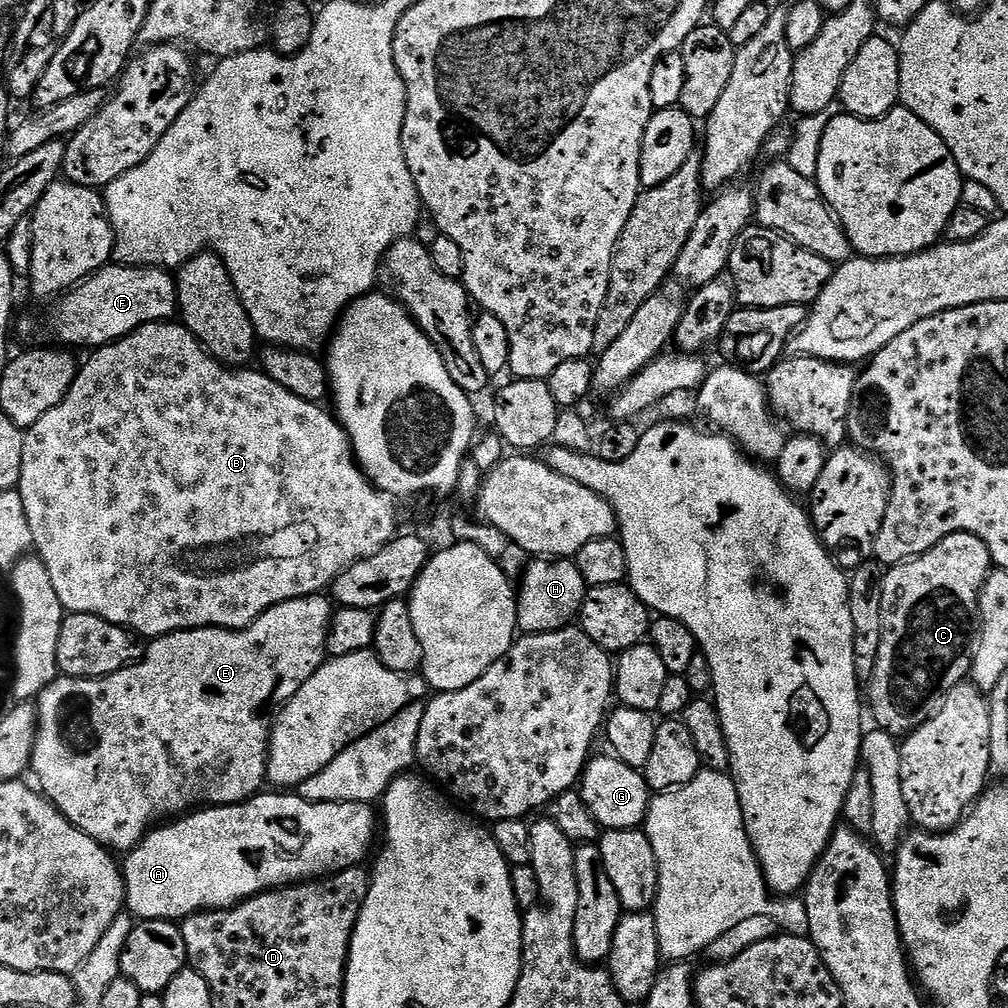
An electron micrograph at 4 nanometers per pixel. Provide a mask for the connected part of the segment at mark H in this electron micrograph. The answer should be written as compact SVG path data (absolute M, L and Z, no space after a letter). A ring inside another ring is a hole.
M568 558L533 559L524 569L520 582L517 591L517 627L525 635L552 632L569 625L579 615L588 589L575 561Z

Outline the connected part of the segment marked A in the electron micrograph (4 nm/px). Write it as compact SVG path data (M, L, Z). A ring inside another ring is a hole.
M276 790L268 791L243 800L240 804L204 806L183 818L176 818L163 826L153 827L152 831L145 836L144 841L140 843L140 847L127 853L125 860L128 861L123 861L122 864L127 911L140 920L180 922L185 916L193 916L196 912L214 908L231 908L232 905L239 904L242 900L248 900L260 892L270 892L274 888L283 888L317 878L335 876L345 872L347 868L355 868L365 863L363 860L367 858L368 851L372 848L372 839L375 836L377 839L378 836L378 812L377 809L375 812L375 807L372 804L359 804L358 802L318 802L315 804L309 800L303 800L298 794L281 794Z

